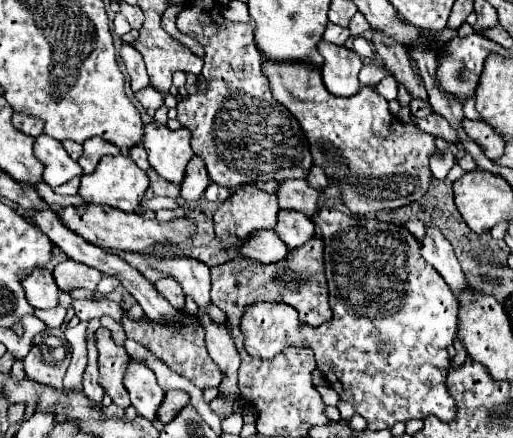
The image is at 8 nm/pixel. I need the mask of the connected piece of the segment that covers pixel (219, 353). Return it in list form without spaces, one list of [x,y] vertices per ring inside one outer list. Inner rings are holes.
[[[212,321],[206,327],[206,349],[223,373],[223,380],[218,386],[219,395],[238,399],[240,391],[237,371],[241,361],[236,345],[234,345],[234,339],[232,339],[232,333],[228,329],[228,323],[218,325]]]

